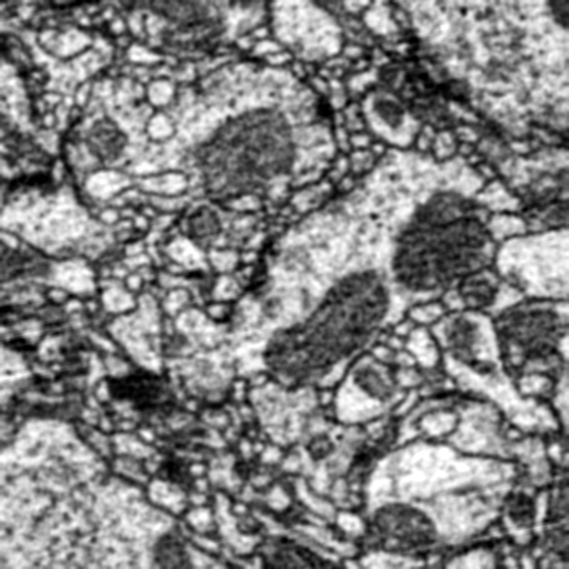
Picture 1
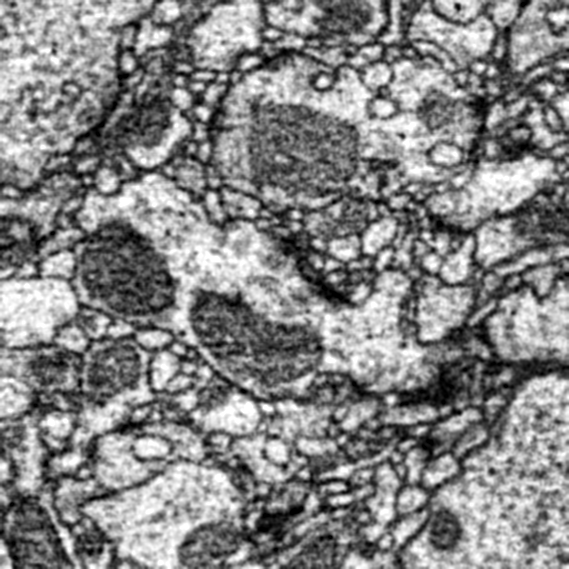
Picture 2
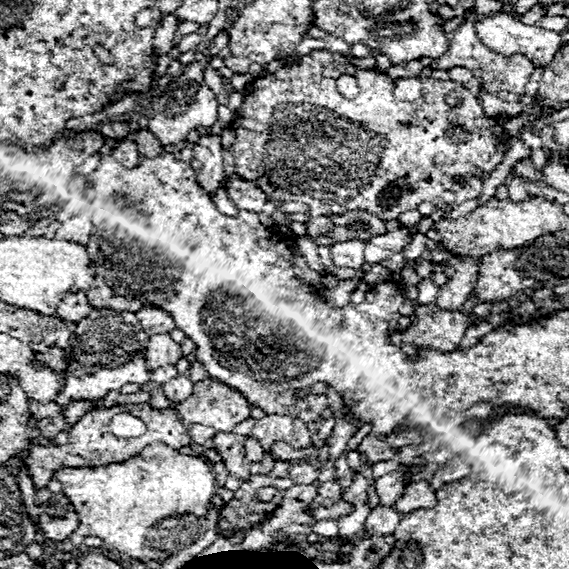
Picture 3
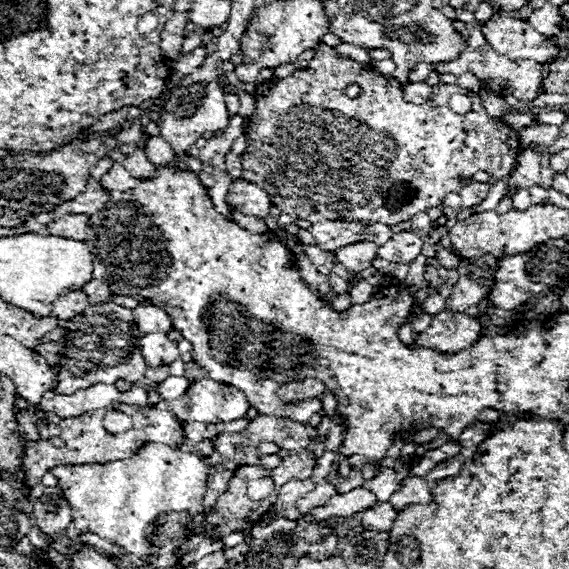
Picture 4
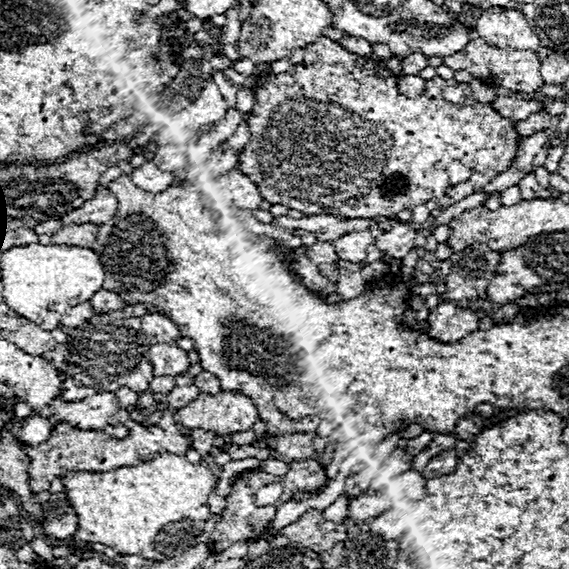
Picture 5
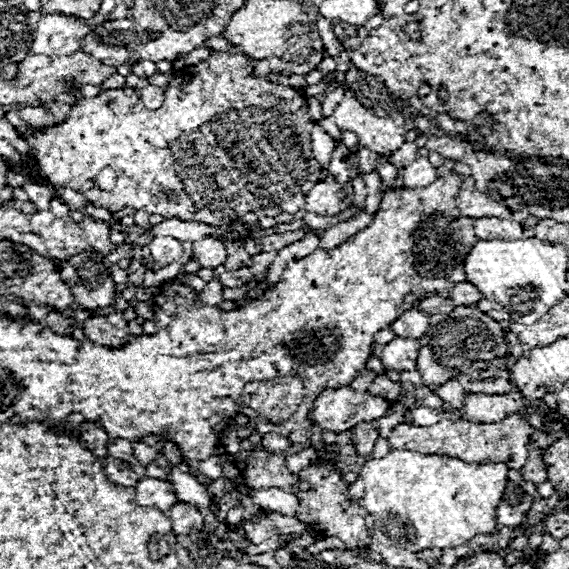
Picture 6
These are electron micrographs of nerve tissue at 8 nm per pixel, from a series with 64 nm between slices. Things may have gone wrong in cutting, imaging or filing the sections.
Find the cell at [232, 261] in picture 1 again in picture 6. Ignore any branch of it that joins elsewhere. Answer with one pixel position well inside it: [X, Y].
[210, 253]

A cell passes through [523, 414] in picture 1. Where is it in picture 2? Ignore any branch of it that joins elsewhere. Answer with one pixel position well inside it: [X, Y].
[115, 379]

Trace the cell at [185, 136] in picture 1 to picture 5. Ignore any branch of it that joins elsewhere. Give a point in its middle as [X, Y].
[333, 137]

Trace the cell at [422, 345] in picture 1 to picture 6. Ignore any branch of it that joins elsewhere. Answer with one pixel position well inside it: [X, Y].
[400, 355]

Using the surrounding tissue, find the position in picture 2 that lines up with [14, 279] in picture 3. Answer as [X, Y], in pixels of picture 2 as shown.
[10, 323]

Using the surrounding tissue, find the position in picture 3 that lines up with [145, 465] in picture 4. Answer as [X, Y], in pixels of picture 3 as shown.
[151, 469]

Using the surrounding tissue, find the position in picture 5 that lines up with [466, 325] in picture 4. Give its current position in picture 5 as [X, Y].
[460, 317]

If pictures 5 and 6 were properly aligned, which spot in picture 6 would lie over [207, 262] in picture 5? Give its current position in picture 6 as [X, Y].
[367, 255]

